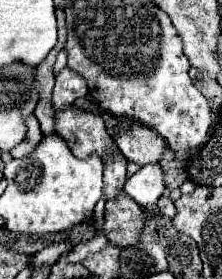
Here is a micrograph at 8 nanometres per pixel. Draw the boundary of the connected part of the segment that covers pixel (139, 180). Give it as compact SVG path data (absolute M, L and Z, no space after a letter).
M147 164L125 182L125 192L143 208L155 208L165 190L165 174L159 164Z

